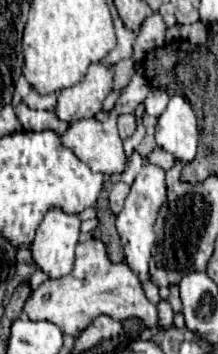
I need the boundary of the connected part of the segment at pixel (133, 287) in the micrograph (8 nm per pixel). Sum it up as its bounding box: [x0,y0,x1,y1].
[24,238,160,336]

